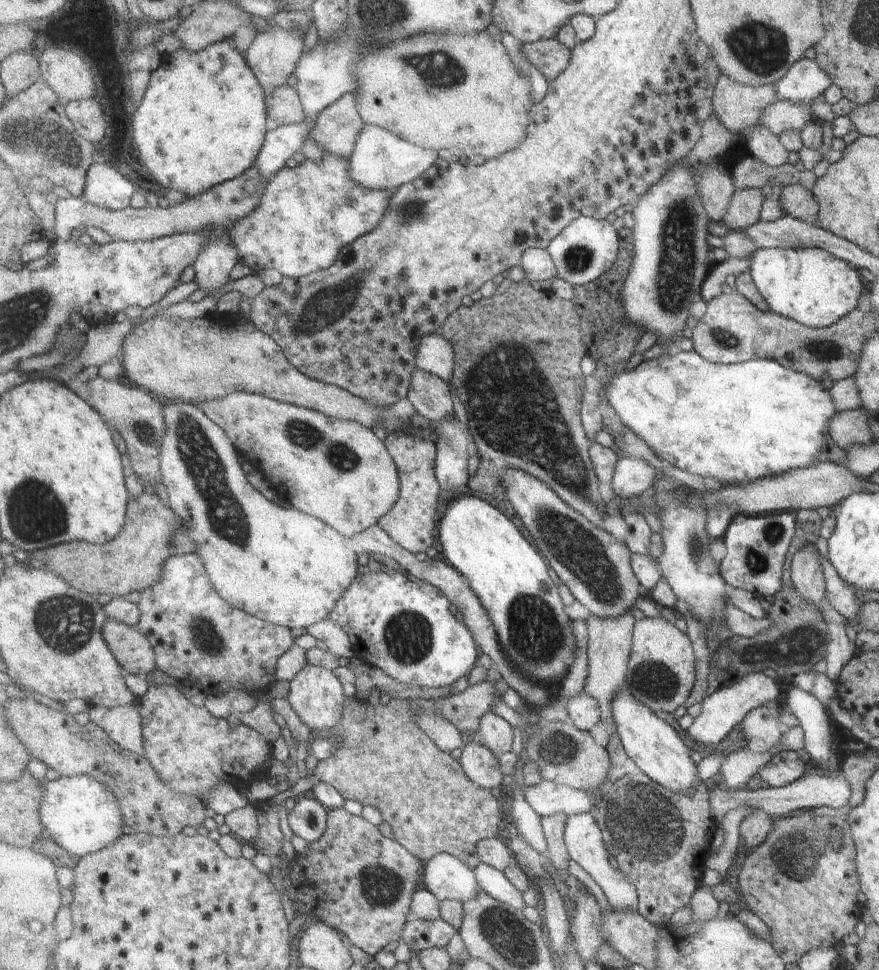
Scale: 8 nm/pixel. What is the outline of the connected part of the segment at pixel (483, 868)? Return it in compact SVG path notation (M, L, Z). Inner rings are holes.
M483 862L474 871L480 888L489 896L510 904L516 909L525 908L522 892L507 878L504 871Z

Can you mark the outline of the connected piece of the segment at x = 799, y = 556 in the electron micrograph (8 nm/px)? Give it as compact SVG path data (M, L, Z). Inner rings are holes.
M812 540L795 551L790 563L790 579L792 587L803 600L820 607L825 601L825 591L818 556Z

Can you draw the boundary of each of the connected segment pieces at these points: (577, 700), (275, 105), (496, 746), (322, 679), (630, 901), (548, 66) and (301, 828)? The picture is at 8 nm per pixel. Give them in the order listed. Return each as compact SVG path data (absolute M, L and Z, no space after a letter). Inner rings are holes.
M587 691L568 698L566 703L570 720L577 728L590 731L602 721L600 704Z
M295 86L277 87L268 106L270 118L280 126L305 122L306 112Z
M489 711L483 715L479 730L482 742L496 755L513 750L513 725L498 714Z
M308 664L291 682L289 702L312 731L331 731L342 722L347 696L331 670Z
M579 813L571 815L568 818L565 838L570 852L570 858L596 880L608 899L609 904L615 909L637 909L637 912L639 912L641 900L638 897L638 890L623 871L619 868L615 870L611 866L610 852L604 841L604 832L594 814Z
M557 38L524 43L522 50L550 83L569 68L572 59L572 50Z
M302 795L288 812L292 831L308 843L317 842L327 830L329 810L313 796Z

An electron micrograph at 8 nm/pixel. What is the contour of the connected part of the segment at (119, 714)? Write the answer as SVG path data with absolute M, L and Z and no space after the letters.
M83 699L71 700L67 708L71 714L87 712L90 721L105 728L117 744L134 753L145 755L142 716L135 703L107 708L90 704Z

